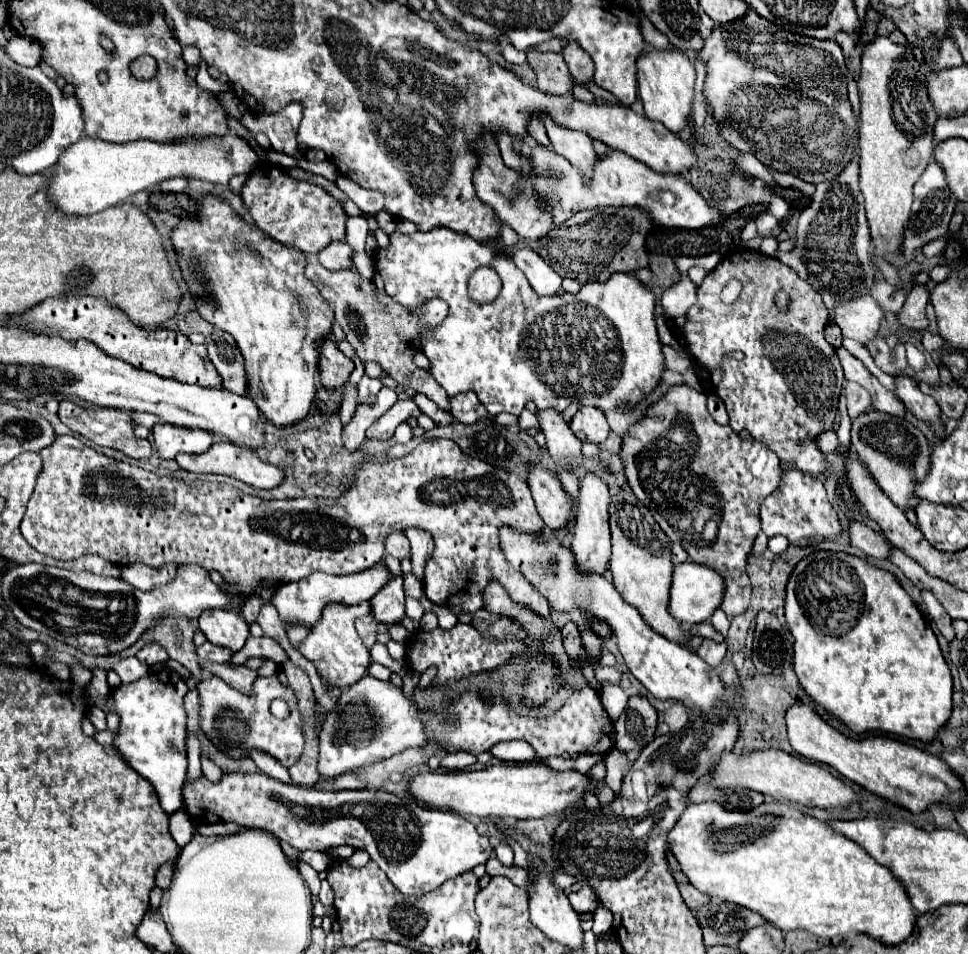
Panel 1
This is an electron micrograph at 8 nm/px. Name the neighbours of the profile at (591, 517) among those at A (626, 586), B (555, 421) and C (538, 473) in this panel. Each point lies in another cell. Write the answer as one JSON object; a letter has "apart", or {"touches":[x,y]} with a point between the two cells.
{"A":{"touches":[610,531]},"B":{"touches":[578,490]},"C":{"touches":[574,508]}}

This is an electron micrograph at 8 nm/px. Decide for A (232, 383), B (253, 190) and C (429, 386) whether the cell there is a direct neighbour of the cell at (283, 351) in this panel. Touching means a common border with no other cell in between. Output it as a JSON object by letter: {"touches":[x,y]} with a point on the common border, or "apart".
{"A":{"touches":[241,353]},"B":{"touches":[268,235]},"C":{"touches":[317,289]}}

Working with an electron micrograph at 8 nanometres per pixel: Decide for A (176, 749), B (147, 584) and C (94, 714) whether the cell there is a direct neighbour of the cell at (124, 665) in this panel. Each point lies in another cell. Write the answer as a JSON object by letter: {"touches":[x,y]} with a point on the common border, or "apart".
{"A":{"touches":[136,679]},"B":"apart","C":"apart"}

